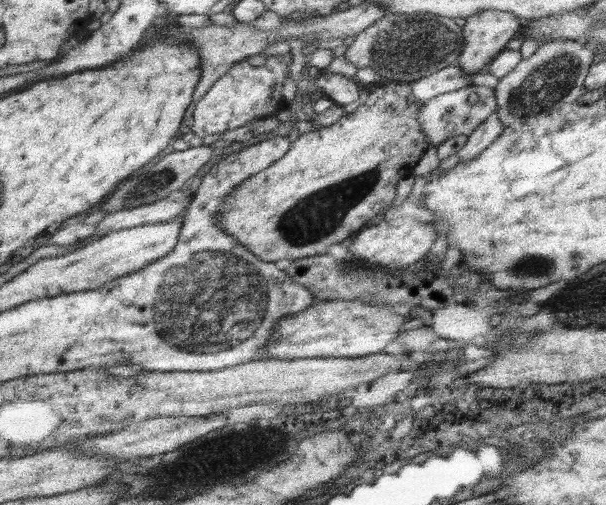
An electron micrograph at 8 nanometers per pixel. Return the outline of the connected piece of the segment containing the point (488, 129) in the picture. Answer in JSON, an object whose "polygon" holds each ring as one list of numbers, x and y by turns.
{"polygon":[[496,111,492,112,482,121,475,131,472,131,470,135,467,136,467,141,465,145,457,152,459,157,459,162,468,162,470,159,476,157,480,151,483,151,496,137,500,136,503,131,502,122,498,118]]}

